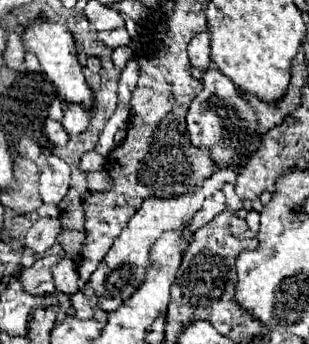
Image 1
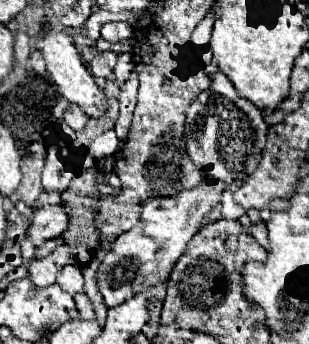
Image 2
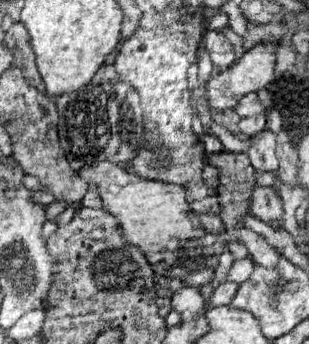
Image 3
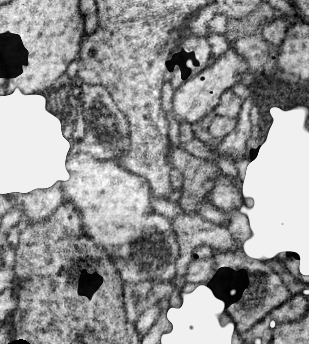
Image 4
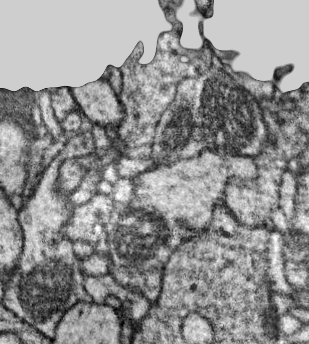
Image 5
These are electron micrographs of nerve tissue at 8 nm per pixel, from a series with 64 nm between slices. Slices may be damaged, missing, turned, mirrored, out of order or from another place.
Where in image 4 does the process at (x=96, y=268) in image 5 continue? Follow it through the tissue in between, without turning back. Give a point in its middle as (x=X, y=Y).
(x=199, y=271)

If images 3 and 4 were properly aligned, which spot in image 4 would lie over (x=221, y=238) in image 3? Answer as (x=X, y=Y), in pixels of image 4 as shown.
(x=187, y=235)

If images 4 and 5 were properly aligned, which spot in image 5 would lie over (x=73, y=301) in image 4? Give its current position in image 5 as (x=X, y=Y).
(x=211, y=297)

